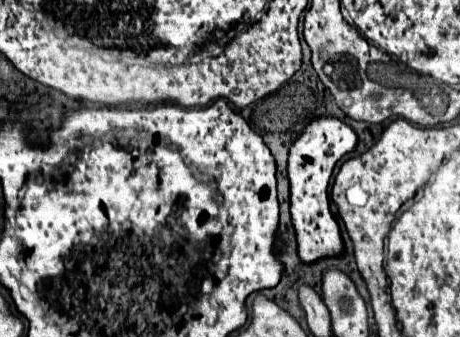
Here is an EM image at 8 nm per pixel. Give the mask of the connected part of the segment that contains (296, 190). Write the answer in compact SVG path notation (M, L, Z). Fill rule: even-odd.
M320 116L314 118L306 124L306 128L298 134L298 138L290 144L290 154L288 154L288 178L290 178L290 220L296 230L296 240L298 240L298 256L304 264L312 264L320 258L340 258L344 252L344 242L340 236L340 226L330 212L330 200L328 200L328 182L332 176L332 170L336 162L348 154L354 152L358 146L358 136L356 132L344 124L338 118L332 116Z

